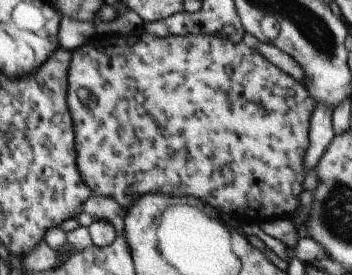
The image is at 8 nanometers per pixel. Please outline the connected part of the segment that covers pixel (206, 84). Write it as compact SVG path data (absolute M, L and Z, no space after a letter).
M143 30L138 35L97 38L70 53L66 102L75 134L75 161L79 177L87 189L90 189L92 196L113 198L124 210L128 210L140 196L149 194L198 197L214 209L220 209L220 214L250 216L260 223L276 217L291 216L300 207L300 195L304 191L302 183L306 176L303 159L309 143L309 126L316 103L303 83L272 65L257 49L252 49L243 42L234 44L227 38L213 34L160 38Z

